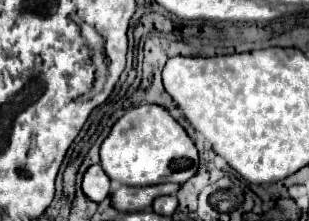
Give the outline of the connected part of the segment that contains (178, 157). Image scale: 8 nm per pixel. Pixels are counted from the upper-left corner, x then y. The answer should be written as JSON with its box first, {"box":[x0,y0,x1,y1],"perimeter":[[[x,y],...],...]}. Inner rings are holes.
{"box":[100,104,200,186],"perimeter":[[[144,104],[138,108],[130,108],[120,120],[116,120],[110,134],[100,146],[100,166],[104,168],[110,180],[118,180],[120,184],[126,184],[126,186],[152,186],[152,184],[160,184],[160,180],[184,184],[198,172],[198,164],[200,164],[200,158],[192,138],[158,104]]]}

